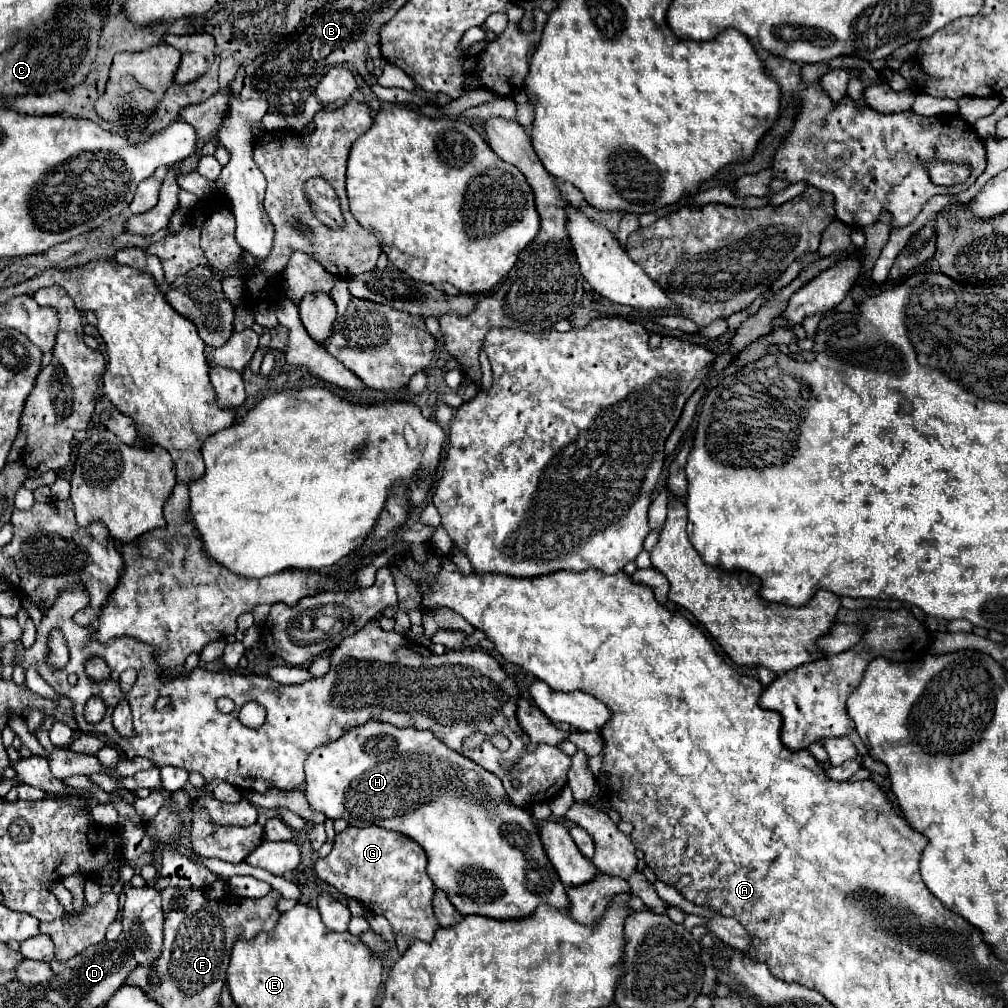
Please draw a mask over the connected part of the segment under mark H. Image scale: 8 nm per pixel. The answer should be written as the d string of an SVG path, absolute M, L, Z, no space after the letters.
M368 722L368 724L362 724L358 728L352 728L350 732L344 732L338 740L330 742L330 744L322 744L318 746L308 758L306 758L306 800L310 804L310 810L312 812L322 812L326 818L344 818L350 826L358 826L358 828L364 828L364 826L380 826L380 828L388 828L388 830L396 830L396 832L402 832L406 836L410 836L414 842L418 842L424 852L428 854L428 876L434 880L434 884L448 894L450 902L464 914L476 914L476 916L486 916L486 918L496 918L496 920L522 920L522 918L528 918L534 914L534 910L540 906L540 904L546 904L546 906L554 906L562 912L568 912L570 910L570 900L568 900L568 894L566 894L566 886L562 884L562 880L558 878L552 862L548 860L546 856L546 850L542 846L542 840L540 840L540 830L538 826L534 824L532 816L524 810L524 808L518 808L510 802L504 786L502 786L502 780L498 776L494 776L492 772L488 770L482 770L482 766L478 766L476 762L472 762L470 758L450 750L446 744L442 744L432 732L428 730L416 730L416 728L396 728L396 726L390 726L390 724L382 724L382 722Z

